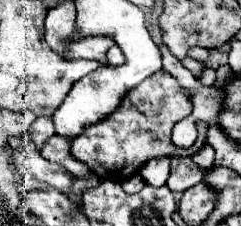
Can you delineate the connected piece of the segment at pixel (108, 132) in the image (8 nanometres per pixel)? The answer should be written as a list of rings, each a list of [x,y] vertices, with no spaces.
[[[158,71],[150,75],[146,93],[148,93],[146,101],[138,101],[138,99],[136,103],[124,101],[110,117],[98,121],[96,125],[88,125],[82,131],[82,135],[72,139],[72,155],[78,161],[86,163],[88,169],[100,179],[110,179],[114,183],[120,183],[136,175],[148,159],[162,157],[162,155],[192,157],[196,151],[200,151],[206,145],[206,131],[208,131],[206,121],[196,121],[198,139],[190,149],[180,149],[170,141],[172,127],[192,113],[190,91],[182,89],[170,73]]]

